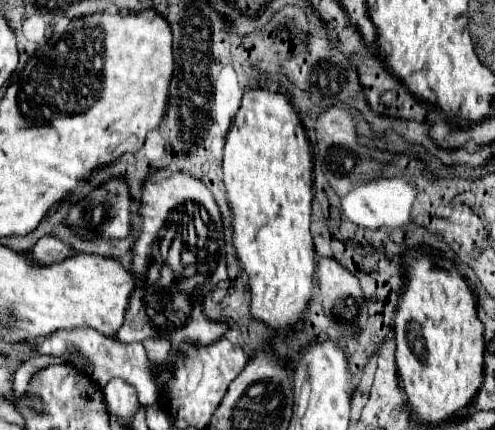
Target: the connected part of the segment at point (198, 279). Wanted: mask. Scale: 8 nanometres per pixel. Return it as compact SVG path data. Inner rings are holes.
M159 169L147 177L143 185L143 223L141 235L133 245L135 291L131 305L127 307L125 323L115 335L121 343L143 343L153 335L151 315L165 317L167 325L161 325L161 333L171 339L171 347L193 341L197 345L211 345L225 337L229 327L211 321L201 315L201 303L211 291L211 285L227 279L225 259L225 235L221 211L213 199L213 193L199 179L187 173L175 173L171 169ZM163 237L165 247L155 255L155 243Z

